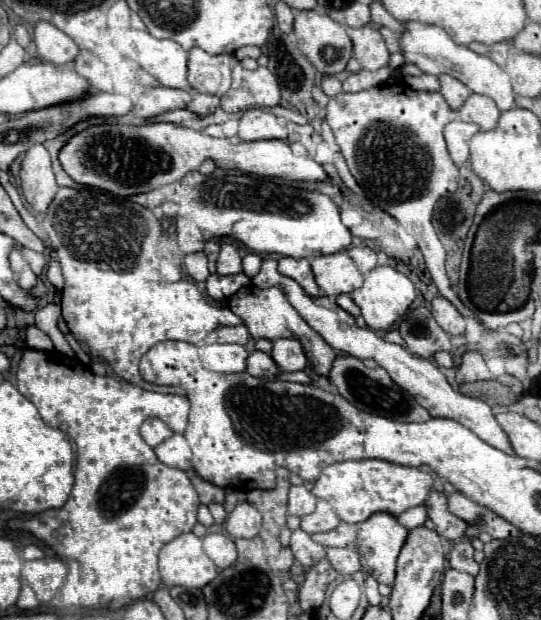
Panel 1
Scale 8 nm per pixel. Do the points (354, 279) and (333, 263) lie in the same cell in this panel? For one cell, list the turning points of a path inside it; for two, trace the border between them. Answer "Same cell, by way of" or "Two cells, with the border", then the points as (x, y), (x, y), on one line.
Same cell, by way of (345, 274)

